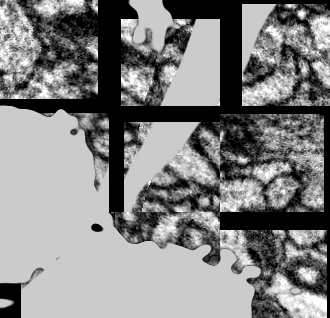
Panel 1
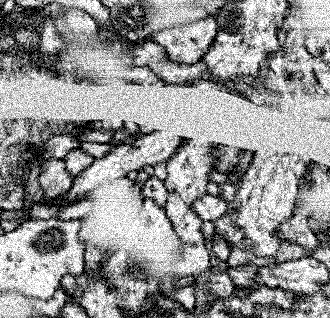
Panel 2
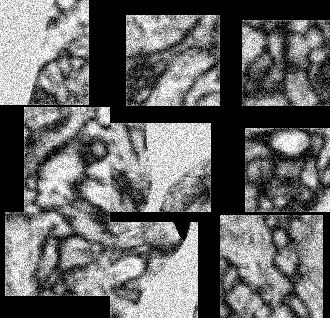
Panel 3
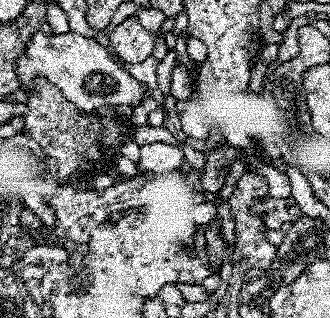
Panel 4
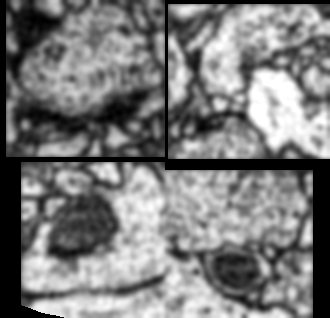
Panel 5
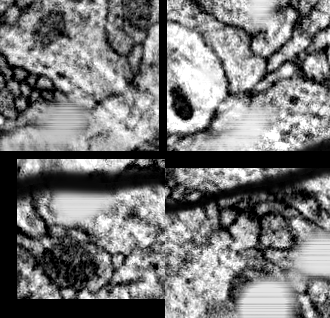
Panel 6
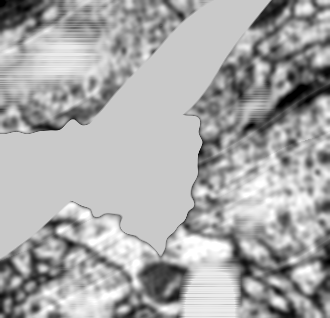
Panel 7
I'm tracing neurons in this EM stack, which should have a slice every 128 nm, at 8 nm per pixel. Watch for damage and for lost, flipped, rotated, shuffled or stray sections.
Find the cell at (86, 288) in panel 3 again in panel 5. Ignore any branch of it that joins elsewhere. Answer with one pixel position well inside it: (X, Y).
(113, 239)

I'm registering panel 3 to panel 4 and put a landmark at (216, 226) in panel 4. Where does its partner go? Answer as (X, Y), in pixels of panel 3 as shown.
(66, 287)

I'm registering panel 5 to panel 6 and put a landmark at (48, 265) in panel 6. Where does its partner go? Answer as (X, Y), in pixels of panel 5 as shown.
(271, 276)

